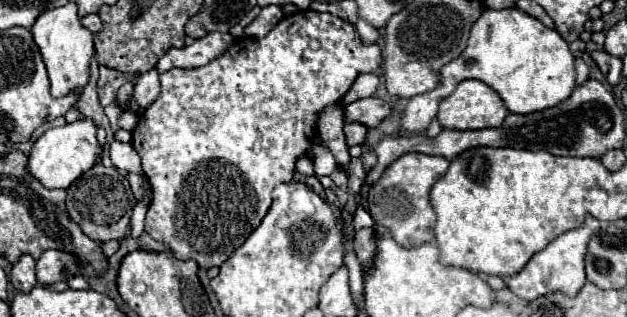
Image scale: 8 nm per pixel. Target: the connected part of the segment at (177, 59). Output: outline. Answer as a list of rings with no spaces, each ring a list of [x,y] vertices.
[[[208,33],[202,39],[196,39],[192,45],[182,47],[182,49],[170,49],[160,61],[158,61],[158,71],[164,73],[172,67],[202,67],[210,63],[212,59],[220,57],[230,45],[232,45],[232,35],[230,33]]]

